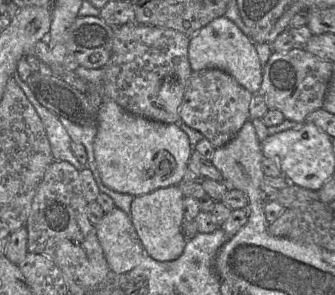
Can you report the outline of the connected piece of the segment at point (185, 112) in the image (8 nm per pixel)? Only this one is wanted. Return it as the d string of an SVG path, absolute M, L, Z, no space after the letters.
M223 70L192 71L179 109L180 122L202 133L215 149L220 148L227 144L249 120L252 95Z

